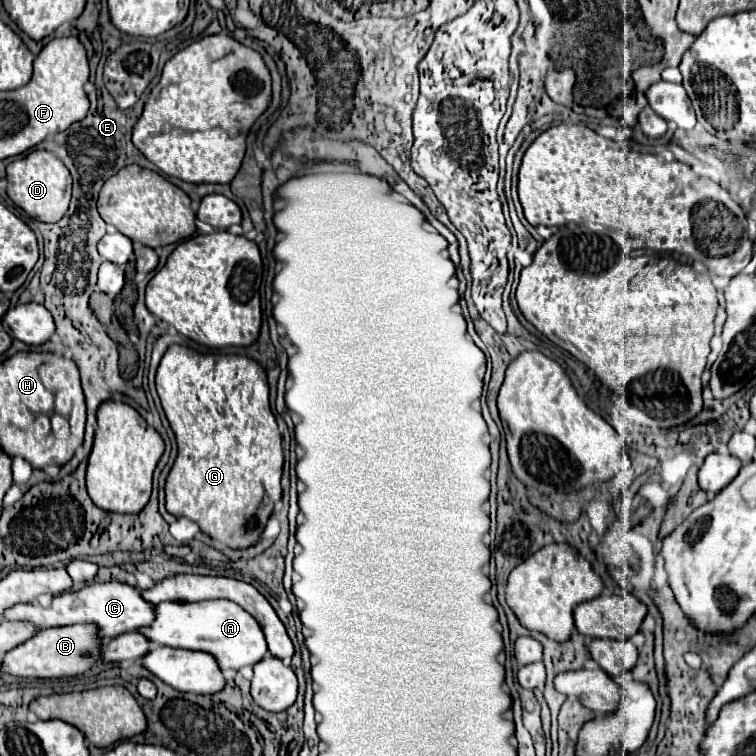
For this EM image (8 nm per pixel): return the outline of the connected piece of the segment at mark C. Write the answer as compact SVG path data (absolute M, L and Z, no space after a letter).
M108 582L108 584L90 584L80 592L64 592L54 596L48 608L34 604L16 604L4 612L6 620L30 620L36 628L44 630L50 626L66 626L78 622L96 622L100 624L100 636L112 638L124 632L132 632L144 626L150 626L156 620L156 604L144 602L142 590L124 582Z

